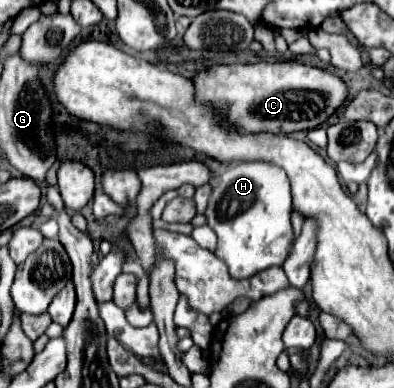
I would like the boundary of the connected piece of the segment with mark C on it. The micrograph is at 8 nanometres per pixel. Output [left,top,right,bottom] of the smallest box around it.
[192,62,346,134]

